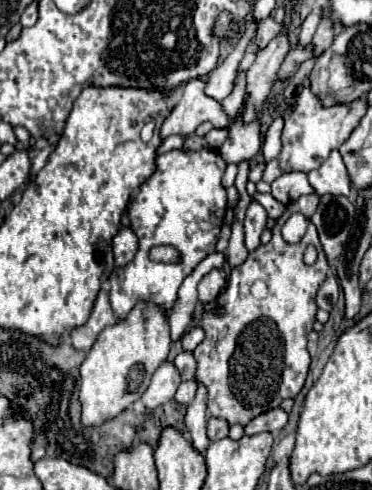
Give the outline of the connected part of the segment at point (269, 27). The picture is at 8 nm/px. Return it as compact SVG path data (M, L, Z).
M272 16L260 22L260 28L258 28L258 32L256 32L256 46L258 46L258 52L268 46L268 42L278 34L278 30L280 30L280 26L272 20Z

